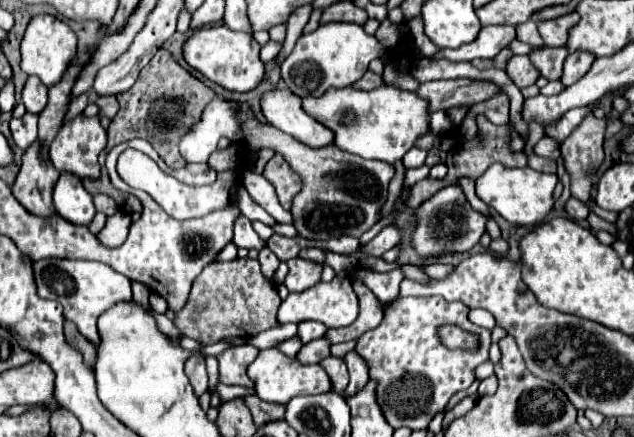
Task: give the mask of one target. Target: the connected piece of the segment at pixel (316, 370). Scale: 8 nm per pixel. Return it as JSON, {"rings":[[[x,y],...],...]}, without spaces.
{"rings":[[[262,349],[258,357],[248,365],[248,377],[254,381],[254,391],[260,399],[286,405],[296,395],[316,395],[330,391],[330,381],[320,365],[304,365],[296,357],[288,357],[278,349]]]}

